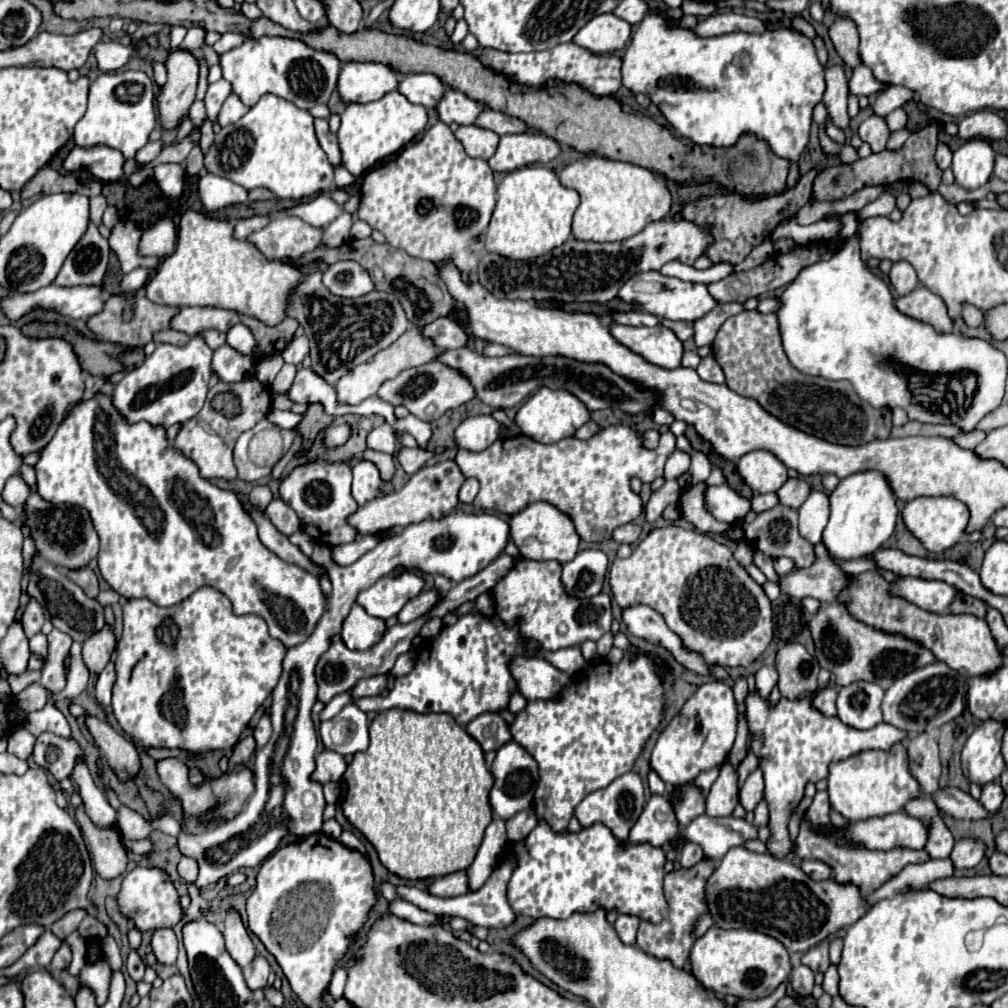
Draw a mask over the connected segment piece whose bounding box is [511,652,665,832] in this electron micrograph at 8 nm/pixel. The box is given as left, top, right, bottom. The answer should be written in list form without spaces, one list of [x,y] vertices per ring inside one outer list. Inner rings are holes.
[[[627,652],[621,664],[613,666],[601,662],[597,668],[587,666],[587,670],[577,676],[575,684],[561,694],[561,700],[527,702],[525,710],[515,716],[511,732],[513,740],[521,744],[539,764],[539,786],[533,804],[537,816],[547,820],[555,832],[565,832],[575,806],[587,794],[605,788],[617,776],[627,774],[633,768],[633,762],[639,756],[645,740],[661,722],[663,704],[665,688],[653,672],[653,664],[645,656],[639,656],[635,662],[631,662]]]

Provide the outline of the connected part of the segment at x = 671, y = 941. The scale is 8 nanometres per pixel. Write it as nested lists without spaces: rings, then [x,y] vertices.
[[[703,860],[699,864],[695,864],[689,870],[675,870],[671,874],[665,876],[665,898],[669,904],[669,914],[665,916],[663,922],[659,924],[651,924],[651,922],[641,922],[639,932],[637,932],[637,946],[661,960],[669,960],[675,968],[681,968],[685,964],[685,960],[689,958],[691,946],[693,946],[693,938],[691,938],[691,930],[695,926],[695,920],[707,912],[707,904],[705,904],[705,882],[711,876],[713,866],[709,860]]]

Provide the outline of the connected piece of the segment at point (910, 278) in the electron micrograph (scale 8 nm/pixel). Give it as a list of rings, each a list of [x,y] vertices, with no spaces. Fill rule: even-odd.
[[[909,262],[893,264],[893,268],[889,272],[889,280],[891,280],[891,284],[899,296],[905,296],[919,286],[917,274],[913,272],[913,266]]]

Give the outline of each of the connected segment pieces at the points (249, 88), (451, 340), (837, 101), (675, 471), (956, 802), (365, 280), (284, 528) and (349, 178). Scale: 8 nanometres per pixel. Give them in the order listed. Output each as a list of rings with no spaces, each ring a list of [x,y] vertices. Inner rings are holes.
[[[261,36],[261,38],[249,38],[239,48],[233,48],[227,54],[223,54],[221,56],[221,68],[223,68],[223,78],[231,82],[233,92],[243,100],[245,106],[257,104],[257,100],[263,94],[275,94],[275,96],[281,96],[281,98],[293,102],[297,108],[309,110],[315,104],[327,104],[329,102],[329,96],[335,92],[335,86],[337,86],[337,76],[339,76],[339,70],[341,70],[341,62],[335,54],[315,50],[315,48],[307,46],[305,42],[301,42],[297,38]]]
[[[437,318],[433,324],[425,324],[425,328],[421,328],[421,334],[429,338],[439,350],[461,348],[467,344],[465,330],[451,318]]]
[[[831,66],[825,72],[825,82],[827,82],[827,90],[825,90],[825,98],[823,104],[827,108],[827,116],[829,120],[845,130],[847,124],[850,123],[850,117],[847,116],[847,78],[843,74],[841,66]]]
[[[675,450],[665,464],[663,477],[665,480],[669,480],[669,478],[683,476],[689,470],[689,462],[691,462],[689,454],[685,454],[681,450]]]
[[[939,788],[931,794],[931,798],[941,812],[957,820],[981,820],[989,816],[989,812],[985,812],[985,808],[973,800],[971,794],[961,792],[959,788]]]
[[[341,260],[331,264],[323,272],[323,284],[329,292],[341,298],[359,298],[373,290],[373,282],[365,268],[353,260]]]
[[[275,498],[275,500],[267,506],[265,514],[267,514],[267,518],[273,522],[273,526],[275,526],[281,534],[285,534],[285,536],[289,536],[289,534],[293,534],[293,532],[297,532],[297,530],[301,528],[301,522],[297,520],[297,514],[295,514],[281,498]]]
[[[345,166],[335,168],[335,184],[337,184],[337,188],[349,186],[349,184],[353,184],[353,180],[355,180],[355,176]]]

